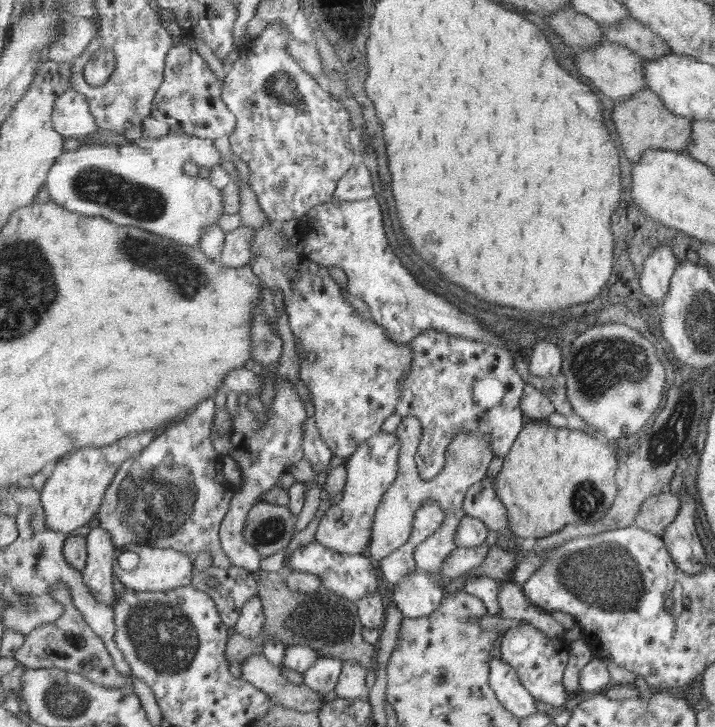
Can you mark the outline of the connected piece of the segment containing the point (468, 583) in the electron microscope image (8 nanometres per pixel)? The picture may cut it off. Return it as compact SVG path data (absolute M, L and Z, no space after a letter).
M462 575L461 577L465 577L463 581L463 588L462 590L465 592L469 592L469 594L473 594L473 596L477 596L479 600L481 600L483 606L483 613L487 615L495 615L498 614L500 611L500 605L498 602L498 594L500 593L502 583L490 576L468 576Z

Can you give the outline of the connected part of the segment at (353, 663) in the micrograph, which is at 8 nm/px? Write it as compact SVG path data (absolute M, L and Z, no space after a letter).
M356 660L344 661L343 670L335 690L337 696L353 700L356 698L369 700L367 672L368 669Z

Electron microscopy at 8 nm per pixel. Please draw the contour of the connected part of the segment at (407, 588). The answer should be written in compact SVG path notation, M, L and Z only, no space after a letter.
M417 568L391 586L391 596L404 617L429 616L444 599L444 588L426 571Z

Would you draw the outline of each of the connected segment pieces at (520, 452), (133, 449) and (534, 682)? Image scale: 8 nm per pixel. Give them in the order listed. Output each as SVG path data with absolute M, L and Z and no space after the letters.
M527 420L512 452L504 458L501 472L494 477L496 493L507 507L510 529L517 539L543 538L559 532L567 524L591 524L601 520L619 492L615 476L624 458L618 458L615 450L610 441L601 441L589 433L574 430L569 434L564 429L554 430L544 420Z
M148 430L117 441L117 446L85 447L70 452L59 460L41 490L49 529L70 535L82 526L89 525L99 512L105 493L116 480L121 465L131 456L139 456L156 436L155 430Z
M527 621L506 631L505 638L501 638L499 656L513 666L523 686L537 700L561 709L569 702L569 693L563 684L563 674L569 664L569 642L562 637L549 637Z

